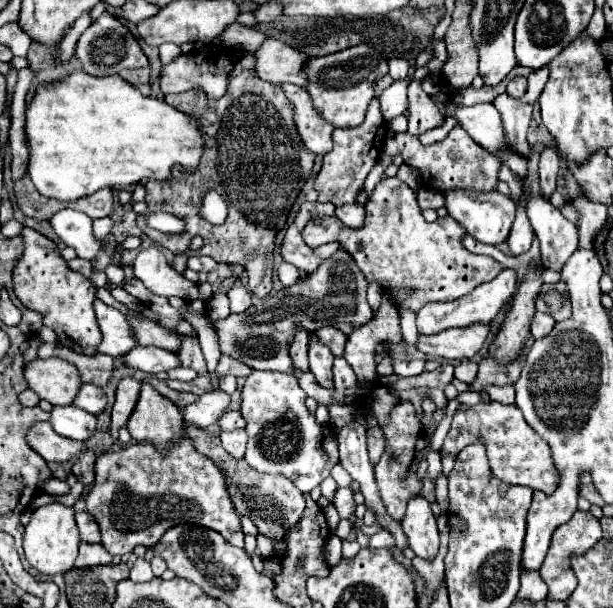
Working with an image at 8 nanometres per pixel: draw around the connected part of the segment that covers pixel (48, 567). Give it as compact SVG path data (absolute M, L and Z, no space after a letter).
M52 502L32 512L30 524L26 526L24 532L24 554L26 560L42 574L52 576L52 574L64 574L66 570L72 570L78 554L78 544L80 544L80 536L78 536L72 508Z

